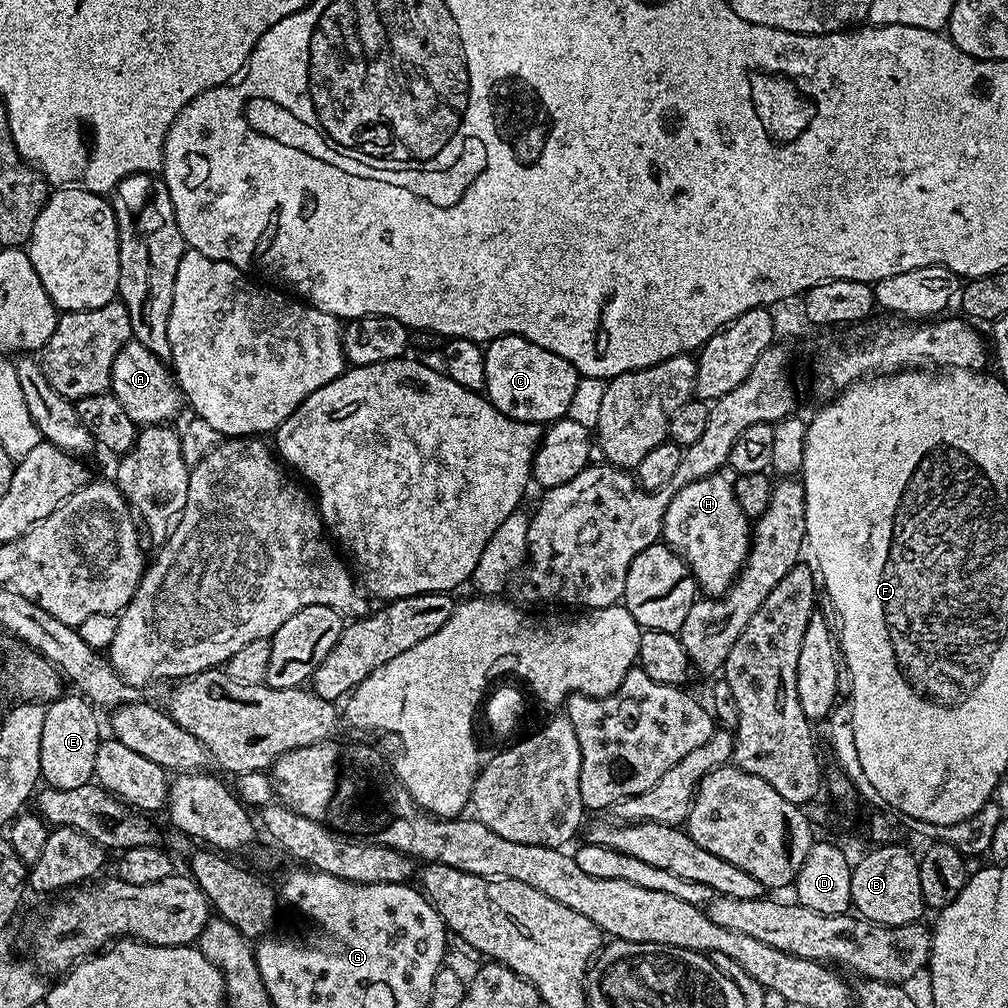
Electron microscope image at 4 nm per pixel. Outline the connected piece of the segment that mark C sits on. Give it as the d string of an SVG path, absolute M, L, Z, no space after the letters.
M499 336L487 341L483 349L485 384L483 391L502 414L527 424L548 426L567 417L570 398L582 379L576 367L550 350L542 350L521 336Z

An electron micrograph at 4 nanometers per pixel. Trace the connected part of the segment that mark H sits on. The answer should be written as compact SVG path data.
M724 470L710 474L706 478L698 478L684 488L675 489L669 495L666 514L662 518L660 534L663 543L687 562L699 591L709 597L721 596L735 582L736 577L744 569L748 552L752 548L753 525L749 516L742 510L742 506L738 506L738 498L734 494L735 486L735 479Z

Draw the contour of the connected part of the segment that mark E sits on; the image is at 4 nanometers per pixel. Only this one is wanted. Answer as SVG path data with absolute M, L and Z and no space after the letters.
M61 694L51 701L44 709L42 722L40 774L47 787L58 790L74 790L77 786L93 783L96 775L94 758L102 739L100 720L92 701L79 694L71 695Z

